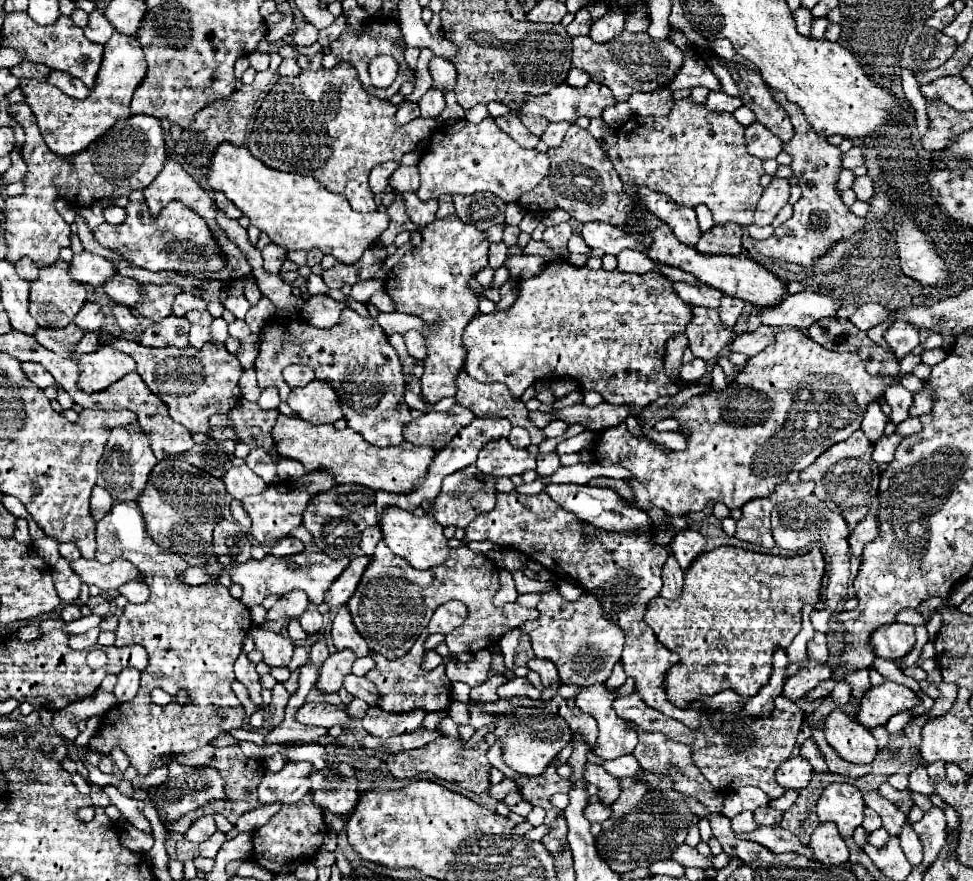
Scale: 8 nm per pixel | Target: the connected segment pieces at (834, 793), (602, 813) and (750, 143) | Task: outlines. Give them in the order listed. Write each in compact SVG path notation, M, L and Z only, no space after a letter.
M847 783L829 785L817 801L819 823L833 821L843 839L849 839L863 821L863 795L857 787Z
M593 803L585 809L585 817L591 823L603 823L605 819L609 819L609 815L611 815L611 807L603 805L603 803Z
M757 121L745 129L745 145L749 155L757 159L775 159L783 149L781 141Z

